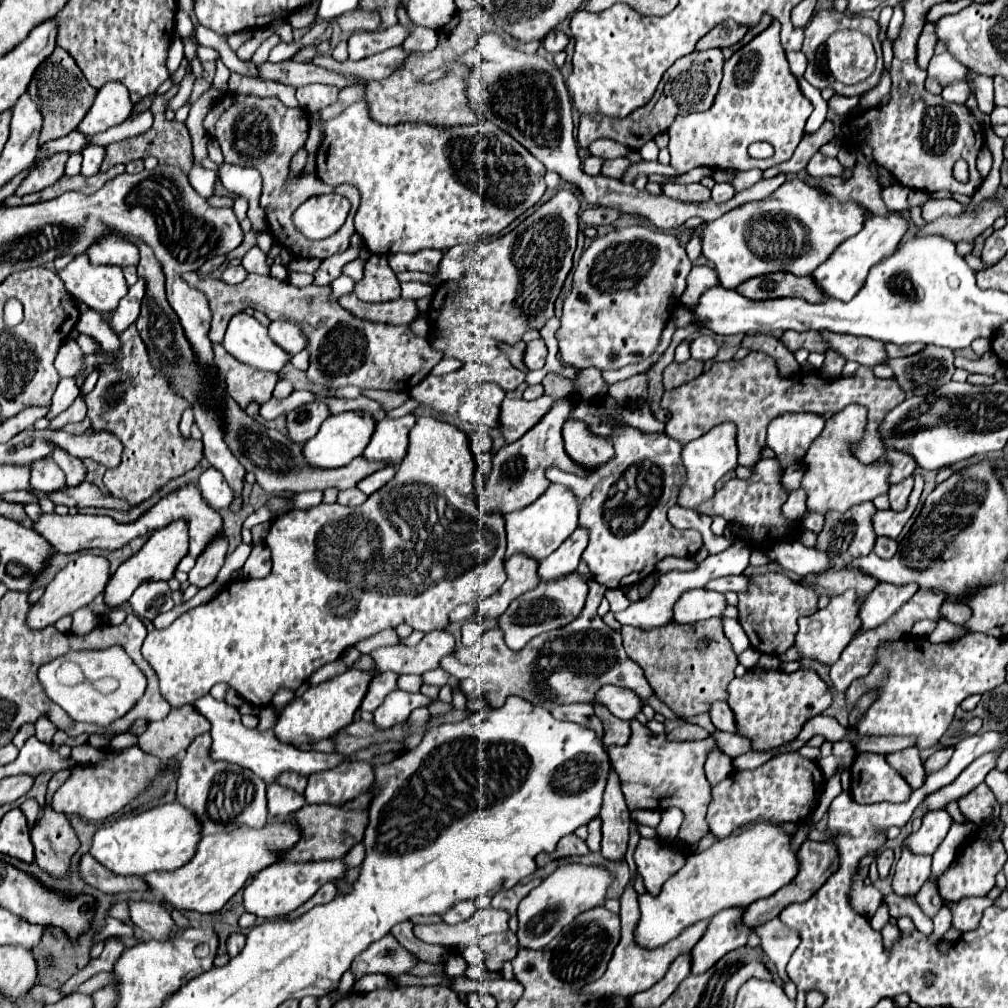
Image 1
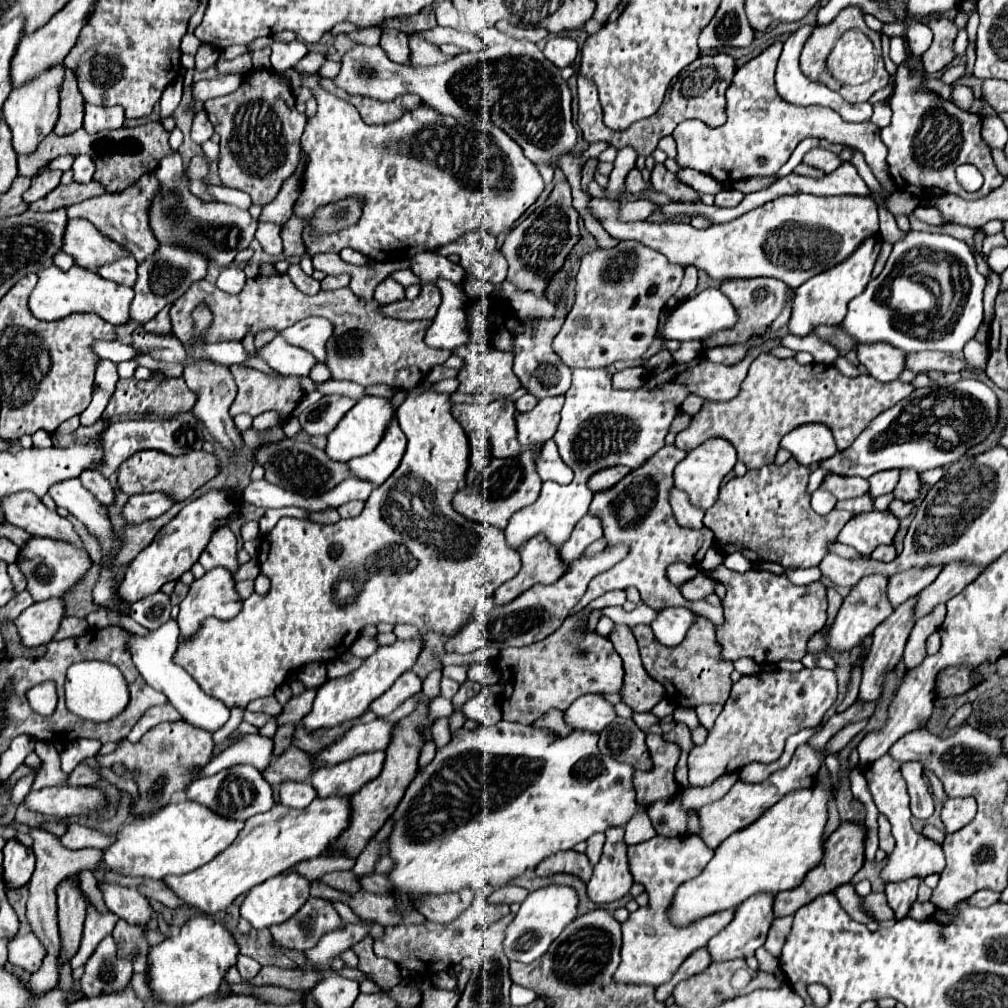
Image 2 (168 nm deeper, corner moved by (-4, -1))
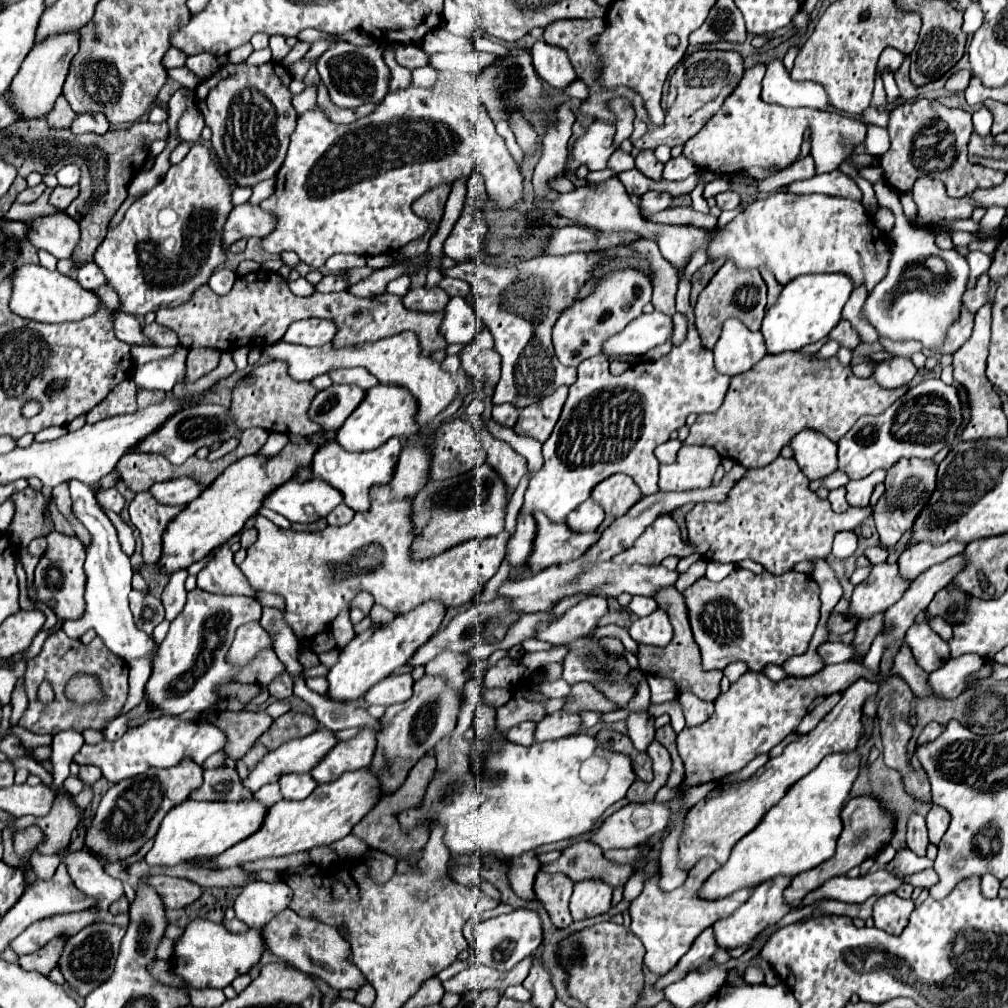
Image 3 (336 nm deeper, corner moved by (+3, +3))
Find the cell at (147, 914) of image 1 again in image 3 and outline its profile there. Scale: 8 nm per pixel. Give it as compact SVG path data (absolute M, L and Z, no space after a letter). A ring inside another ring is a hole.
M63 848L59 852L61 860L65 858L67 872L71 874L71 880L79 890L89 894L99 902L99 906L109 906L117 898L123 896L123 884L115 878L111 878L99 860L95 860L87 850L67 852Z

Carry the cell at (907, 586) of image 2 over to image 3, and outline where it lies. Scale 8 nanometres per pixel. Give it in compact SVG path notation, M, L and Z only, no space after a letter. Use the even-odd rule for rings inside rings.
M917 542L911 544L901 556L899 556L899 570L901 576L915 580L921 572L927 568L941 564L943 560L961 554L965 550L963 542L945 542L945 544L931 544L931 542Z

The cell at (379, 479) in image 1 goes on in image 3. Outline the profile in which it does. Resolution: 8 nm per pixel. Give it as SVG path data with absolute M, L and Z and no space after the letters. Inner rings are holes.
M313 478L311 482L285 482L267 496L265 506L279 512L289 522L309 524L325 518L341 502L343 496L339 496L339 490Z

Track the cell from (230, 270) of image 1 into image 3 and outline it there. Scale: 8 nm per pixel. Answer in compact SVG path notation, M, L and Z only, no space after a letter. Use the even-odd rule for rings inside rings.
M217 268L211 274L211 278L209 278L209 288L215 294L227 294L233 288L233 282L235 282L233 270L229 270L229 268Z

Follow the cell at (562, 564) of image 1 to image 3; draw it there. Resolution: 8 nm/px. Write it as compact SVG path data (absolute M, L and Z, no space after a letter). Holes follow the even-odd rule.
M589 498L587 502L583 502L579 508L575 508L567 516L567 526L575 532L593 532L599 528L603 518L605 518L605 512L603 512L601 504L597 504L595 500Z

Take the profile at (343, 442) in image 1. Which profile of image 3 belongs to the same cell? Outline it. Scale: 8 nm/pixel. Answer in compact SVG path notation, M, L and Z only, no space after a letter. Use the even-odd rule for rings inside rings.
M377 384L371 390L367 390L365 400L347 418L347 422L337 430L337 442L345 450L363 452L363 450L373 450L373 448L383 446L389 438L401 438L401 436L407 438L419 430L419 424L415 424L417 412L419 412L419 406L415 402L415 396L407 388Z

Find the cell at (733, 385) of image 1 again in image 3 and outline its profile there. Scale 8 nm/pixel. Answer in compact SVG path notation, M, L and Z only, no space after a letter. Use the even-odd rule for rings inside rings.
M805 352L767 354L751 370L733 378L717 412L697 416L685 444L711 446L723 458L731 458L741 466L763 468L773 462L801 430L815 430L831 442L839 442L859 416L881 414L901 398L905 390L907 386L883 390L873 376L857 378L851 366L843 366L837 358L817 358Z

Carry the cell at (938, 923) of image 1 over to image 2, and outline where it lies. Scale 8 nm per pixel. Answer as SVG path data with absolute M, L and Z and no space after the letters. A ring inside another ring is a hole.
M980 890L980 892L976 892L974 896L966 898L964 902L970 902L970 906L986 908L986 906L990 906L990 904L998 902L998 896L1000 896L1000 894L996 894L996 892L990 892L990 890Z

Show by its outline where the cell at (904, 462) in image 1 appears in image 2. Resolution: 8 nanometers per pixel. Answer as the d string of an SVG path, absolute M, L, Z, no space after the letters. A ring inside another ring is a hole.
M884 470L884 472L874 474L872 478L868 478L868 482L870 482L870 496L878 498L882 494L892 492L896 488L896 484L898 484L898 478L900 478L900 470Z

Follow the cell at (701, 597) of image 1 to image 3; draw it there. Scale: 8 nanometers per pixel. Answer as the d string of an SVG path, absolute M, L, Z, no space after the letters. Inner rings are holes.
M657 608L645 618L635 620L629 626L629 636L637 644L651 644L651 646L667 646L673 638L673 626L665 610Z

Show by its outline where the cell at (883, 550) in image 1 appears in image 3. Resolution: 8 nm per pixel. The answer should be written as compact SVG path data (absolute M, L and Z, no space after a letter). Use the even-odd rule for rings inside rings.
M871 546L865 550L865 556L869 558L871 564L881 564L887 560L887 550L883 546Z

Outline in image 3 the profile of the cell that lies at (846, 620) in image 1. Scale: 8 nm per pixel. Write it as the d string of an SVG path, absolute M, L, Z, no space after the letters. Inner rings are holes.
M875 564L869 578L855 586L849 610L857 612L857 616L869 618L877 612L885 612L891 604L895 604L911 582L899 574L897 564Z

